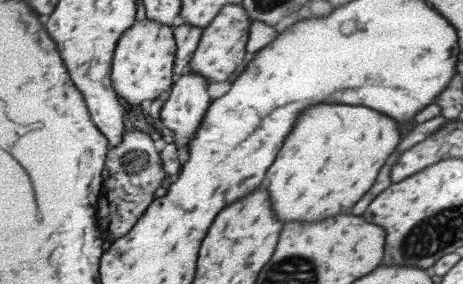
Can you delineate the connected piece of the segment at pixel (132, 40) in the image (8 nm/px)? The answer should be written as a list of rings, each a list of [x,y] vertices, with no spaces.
[[[147,17],[133,21],[115,43],[109,72],[115,93],[131,106],[140,104],[142,100],[158,99],[161,92],[171,86],[175,49],[172,27]]]

